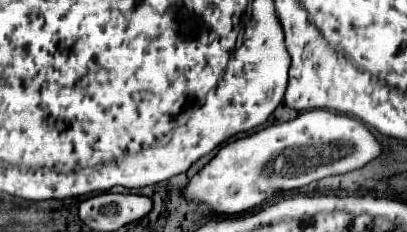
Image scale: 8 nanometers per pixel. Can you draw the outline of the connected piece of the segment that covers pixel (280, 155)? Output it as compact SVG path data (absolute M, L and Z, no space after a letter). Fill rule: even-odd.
M309 110L295 120L271 124L247 138L227 144L191 178L183 194L187 200L209 204L219 214L241 214L263 204L279 190L303 188L333 174L359 170L379 158L381 152L381 142L363 122L329 110Z

